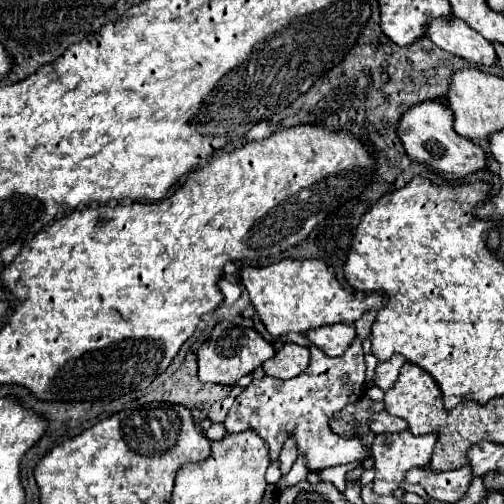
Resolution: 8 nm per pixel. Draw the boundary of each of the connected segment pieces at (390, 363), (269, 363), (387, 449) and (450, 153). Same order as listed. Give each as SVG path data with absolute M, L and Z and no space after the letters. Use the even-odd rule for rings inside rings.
M394 354L392 358L388 358L388 360L384 360L384 362L378 362L376 372L374 372L374 378L372 378L374 384L376 384L378 388L382 388L382 390L388 390L388 388L396 382L402 364L406 364L406 360L404 360L404 356L400 356L400 354Z
M288 342L270 360L266 360L262 364L262 370L266 372L266 376L288 380L288 378L304 372L304 368L308 366L308 360L310 360L308 348Z
M408 430L396 434L378 434L372 442L372 458L374 458L374 480L372 490L380 496L392 496L394 490L406 480L406 472L410 468L426 468L430 464L432 452L436 444L436 434L422 434L414 436Z
M426 100L422 104L410 106L408 112L400 116L398 138L412 160L430 166L436 174L440 174L448 182L460 180L470 172L478 172L486 164L484 150L454 132L452 112L448 112L448 108L438 100Z

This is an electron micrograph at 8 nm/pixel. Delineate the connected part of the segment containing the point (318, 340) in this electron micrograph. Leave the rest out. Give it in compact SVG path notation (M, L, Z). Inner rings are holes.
M330 324L324 328L312 328L304 336L332 358L344 354L348 344L356 338L356 330L352 324Z

